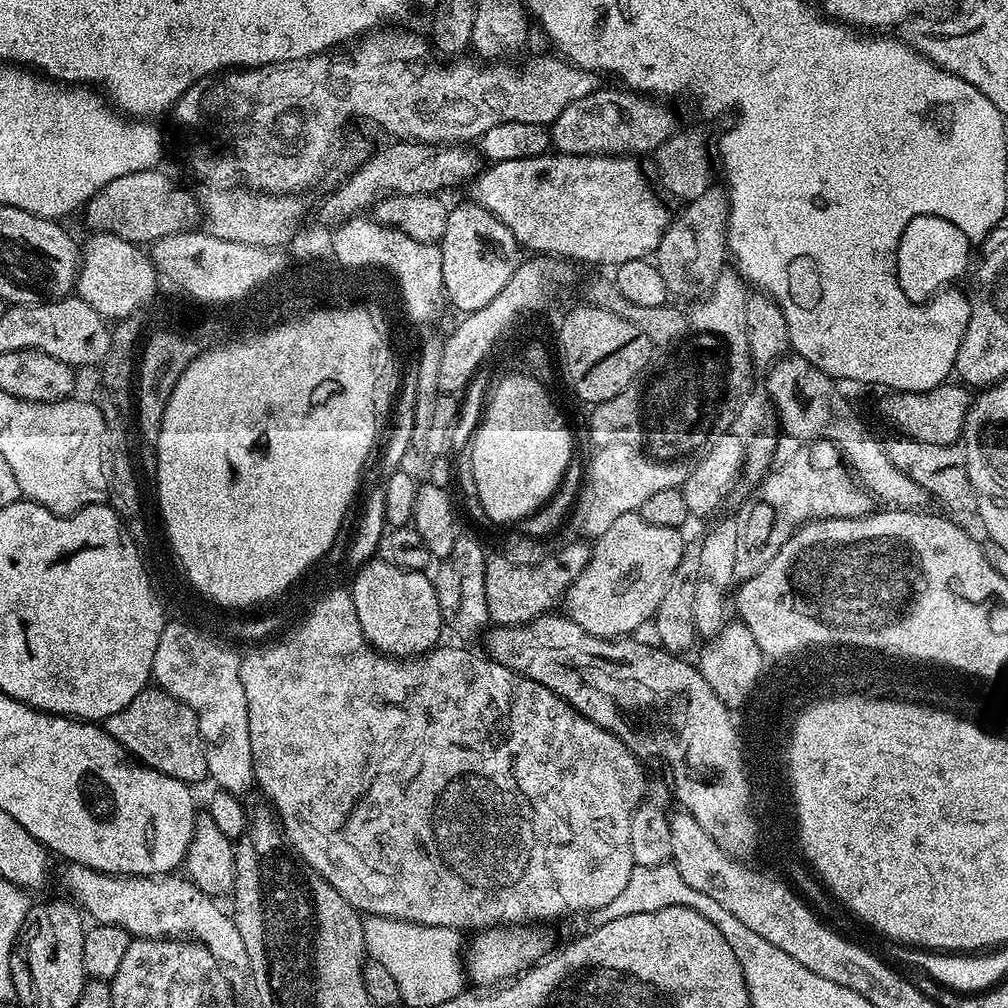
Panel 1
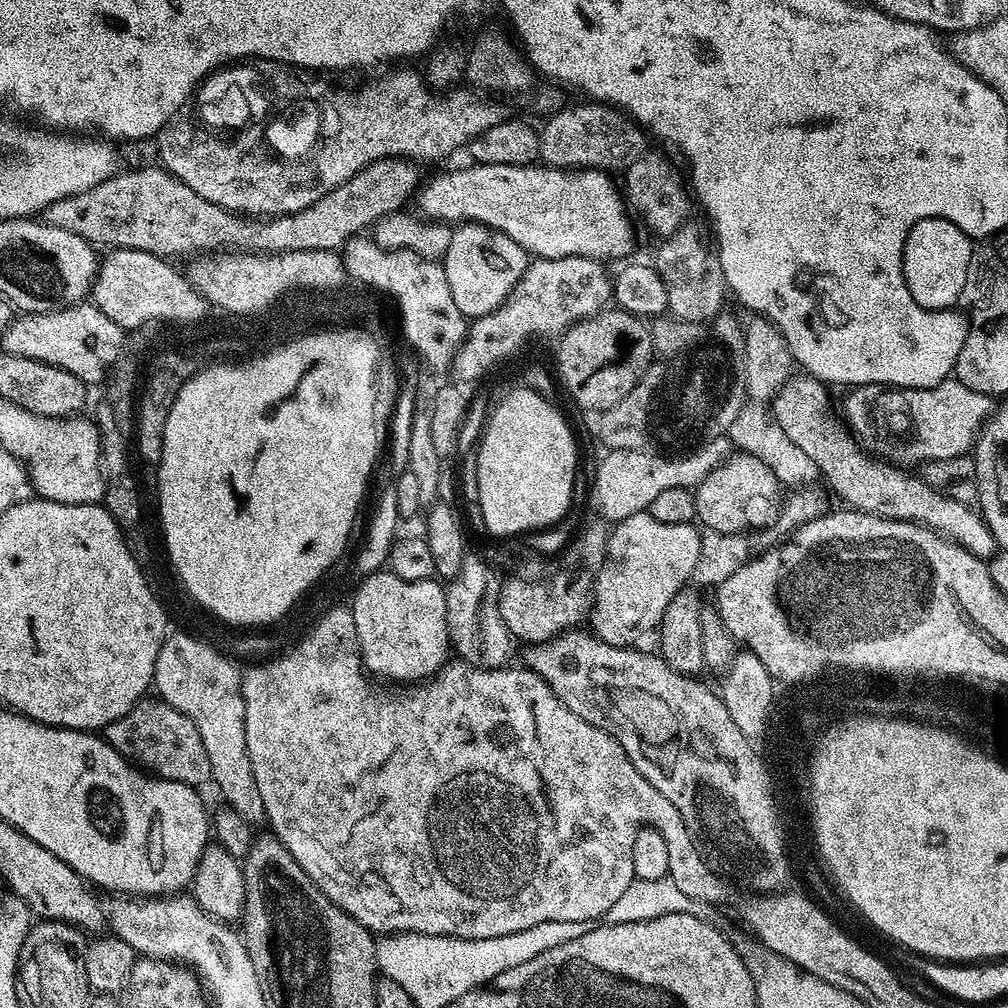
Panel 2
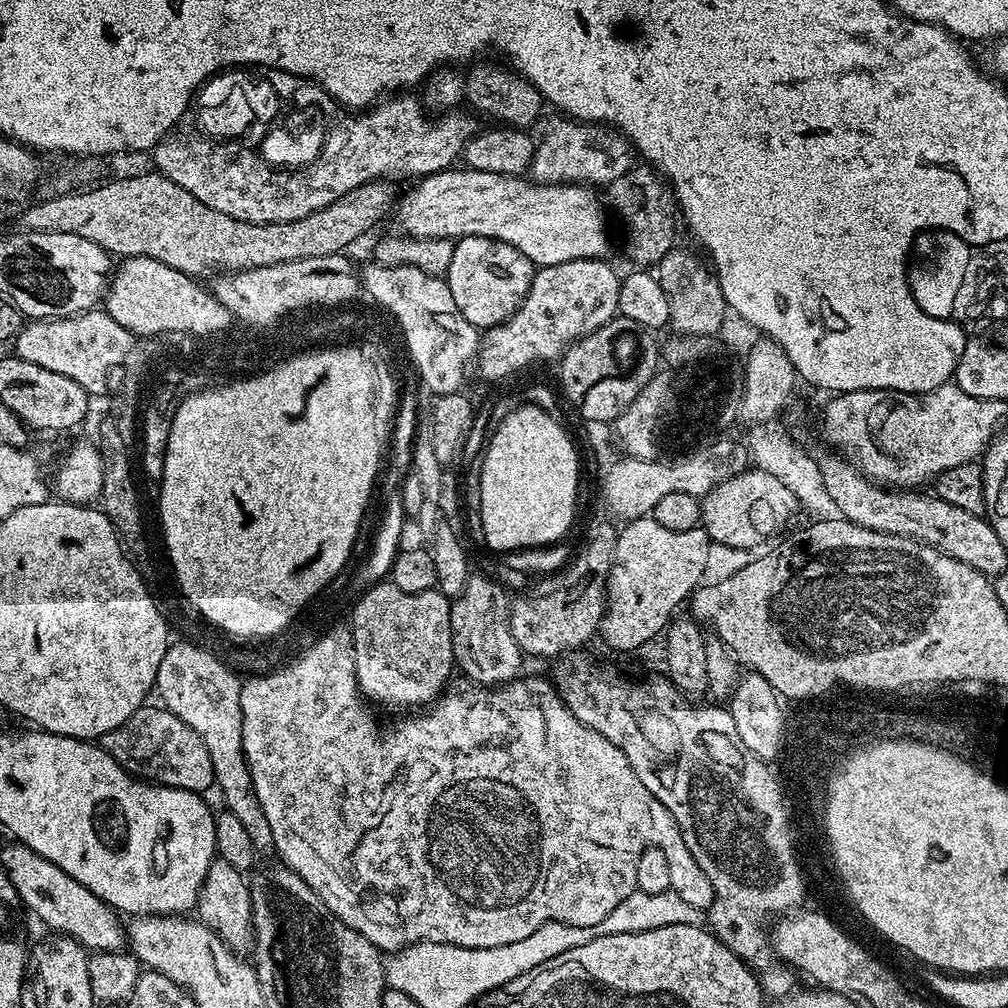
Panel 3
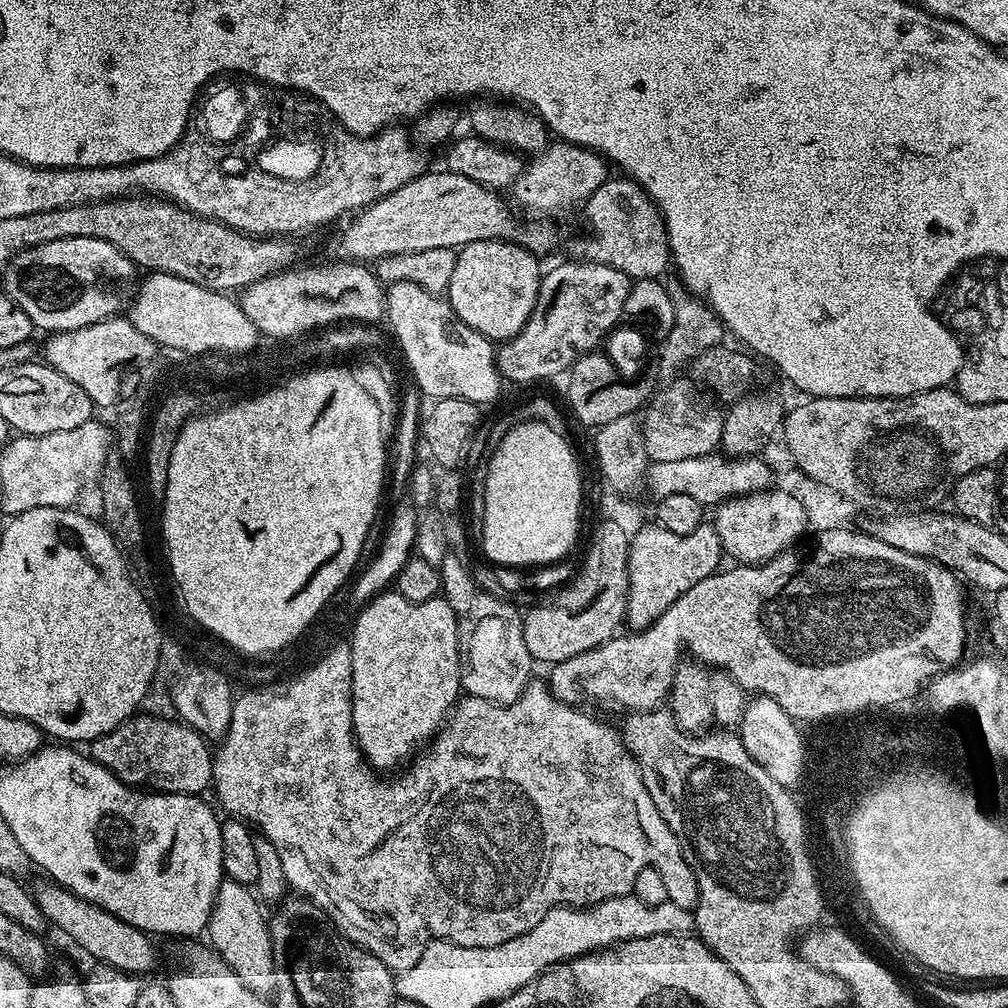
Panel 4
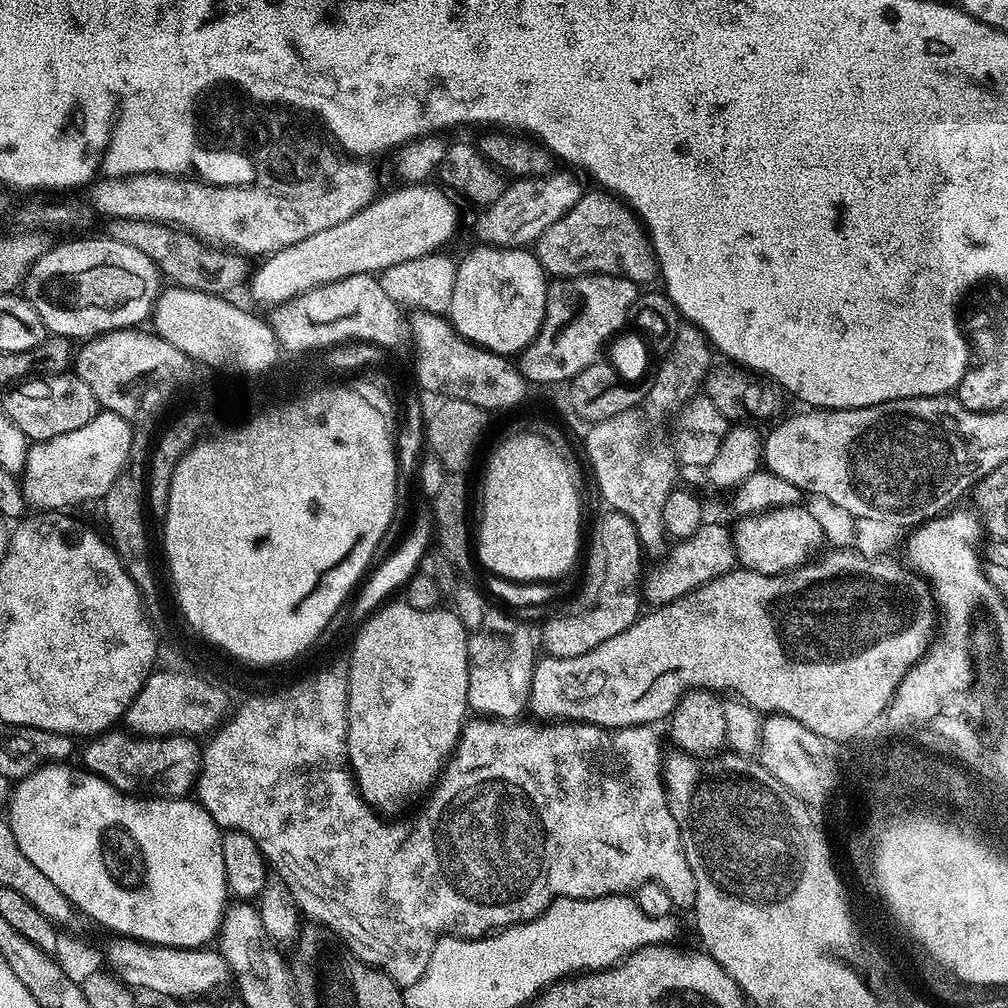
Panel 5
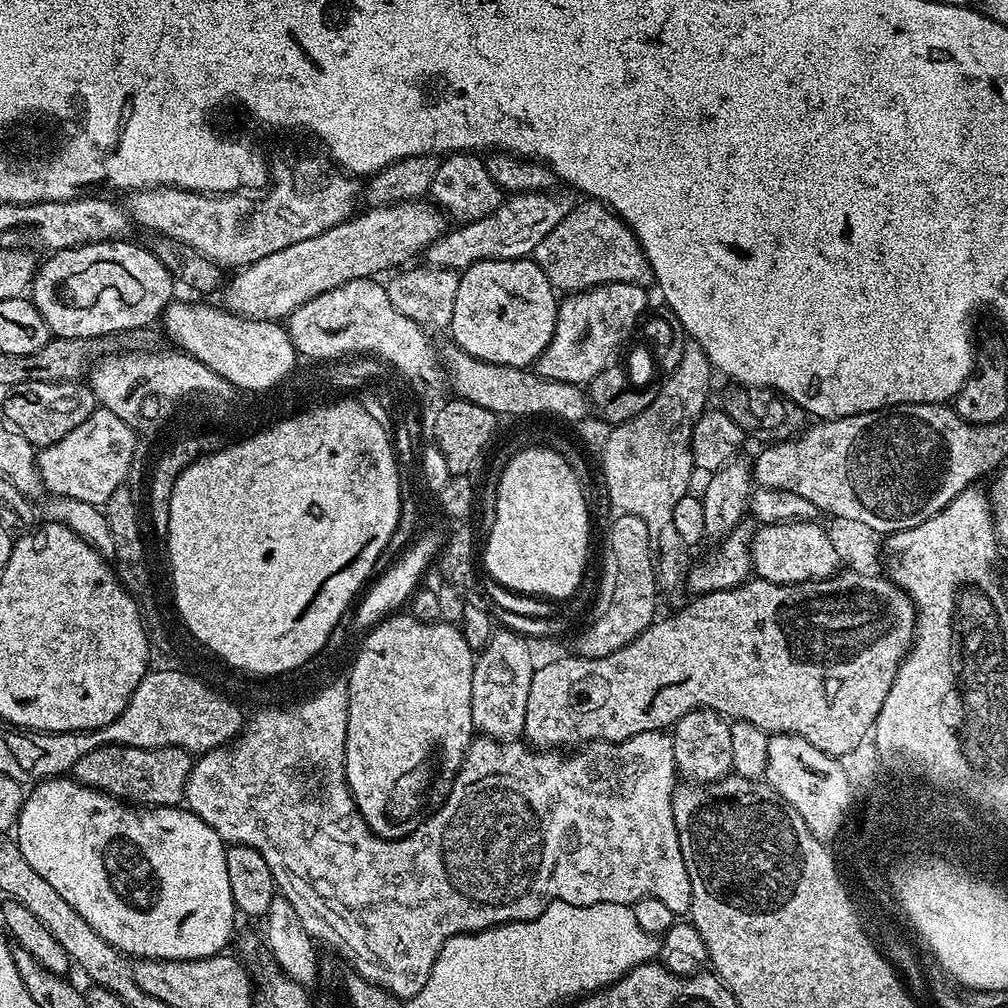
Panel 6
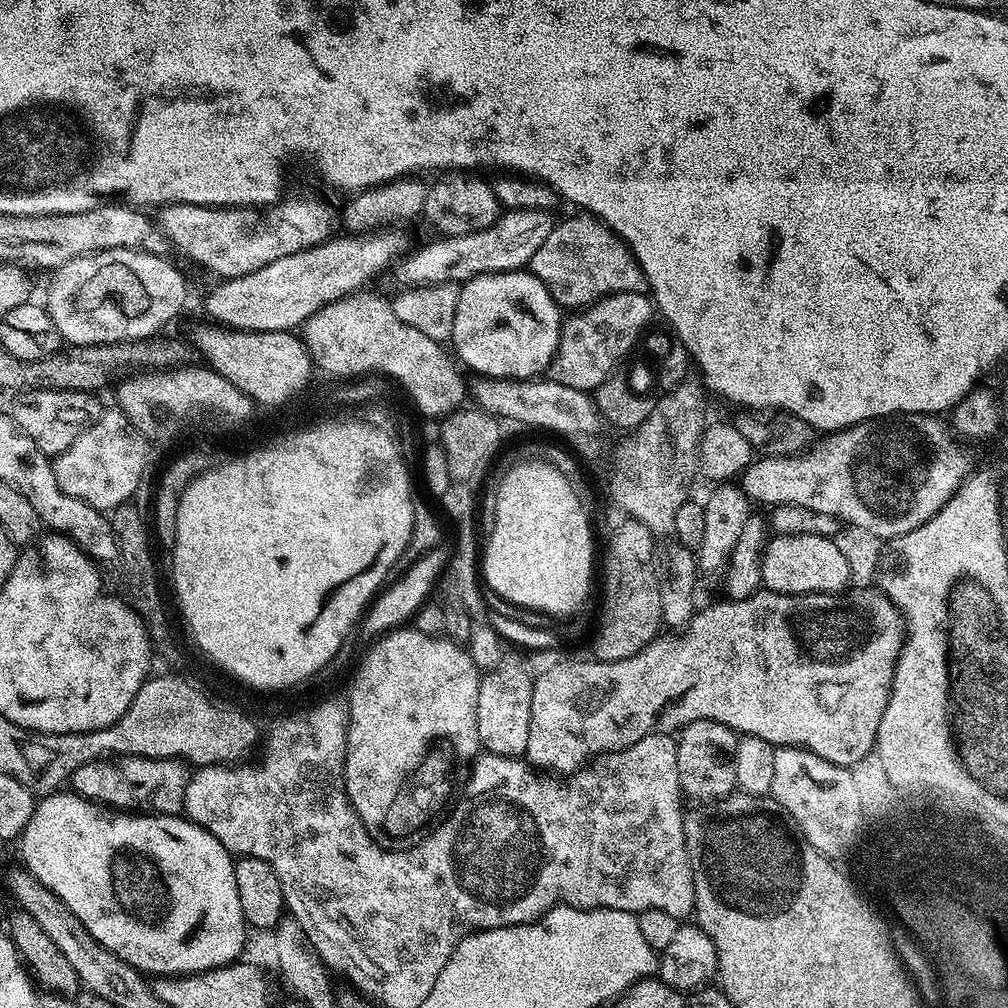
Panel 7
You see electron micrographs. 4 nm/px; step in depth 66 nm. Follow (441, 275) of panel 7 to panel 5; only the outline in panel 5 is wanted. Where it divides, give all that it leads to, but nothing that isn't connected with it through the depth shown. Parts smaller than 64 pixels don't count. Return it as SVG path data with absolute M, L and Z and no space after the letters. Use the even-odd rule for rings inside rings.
M553 170L545 176L513 179L505 187L502 198L487 205L481 211L484 213L477 218L476 232L480 235L479 243L498 248L519 248L539 240L544 231L568 213L574 202L578 202L578 198L586 191L585 185L580 185L580 180L576 177L579 175L572 170L566 171L568 172Z

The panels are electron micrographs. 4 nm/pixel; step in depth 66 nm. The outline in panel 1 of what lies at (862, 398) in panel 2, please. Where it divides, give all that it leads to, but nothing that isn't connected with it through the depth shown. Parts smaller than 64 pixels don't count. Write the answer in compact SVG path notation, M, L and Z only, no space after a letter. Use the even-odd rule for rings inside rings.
M942 383L928 392L889 391L880 400L880 412L884 415L886 423L896 424L895 431L910 440L917 440L923 444L957 443L964 434L970 392L967 387L952 383Z

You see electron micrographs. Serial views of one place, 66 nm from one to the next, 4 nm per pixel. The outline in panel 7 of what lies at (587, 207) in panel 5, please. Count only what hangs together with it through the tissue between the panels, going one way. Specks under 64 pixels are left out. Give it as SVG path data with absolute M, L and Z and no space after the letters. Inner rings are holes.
M576 215L580 216L572 216L561 224L553 223L546 242L534 250L527 262L527 267L543 282L561 309L587 310L602 298L619 292L647 293L646 274L623 238L595 216Z

